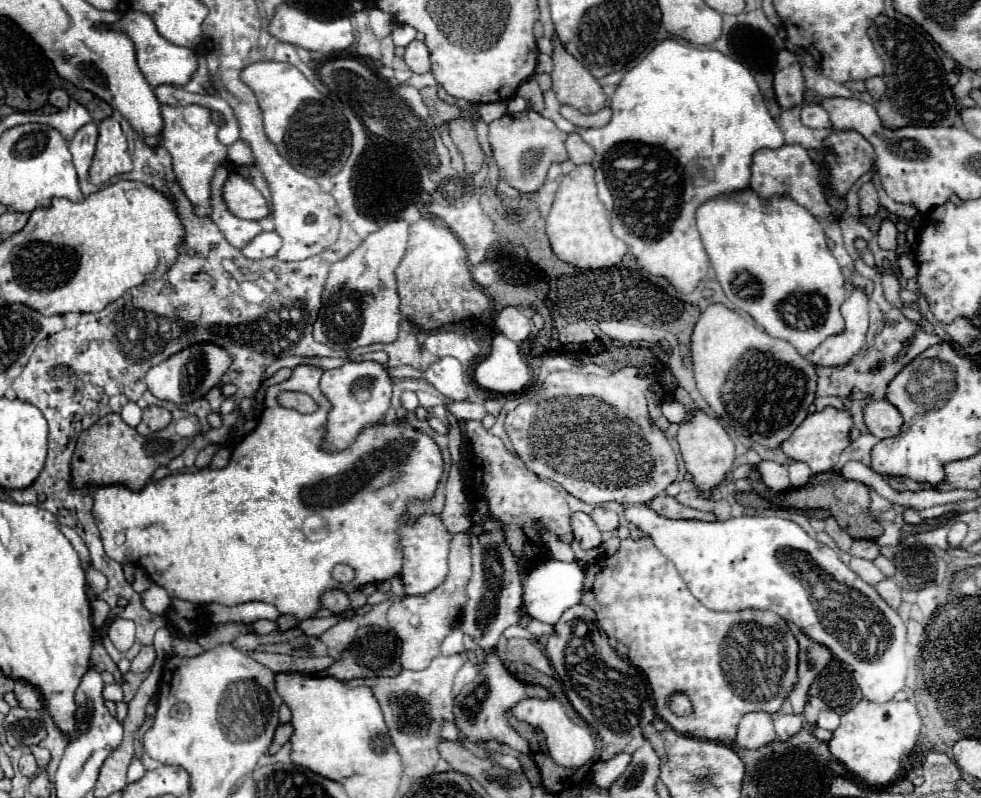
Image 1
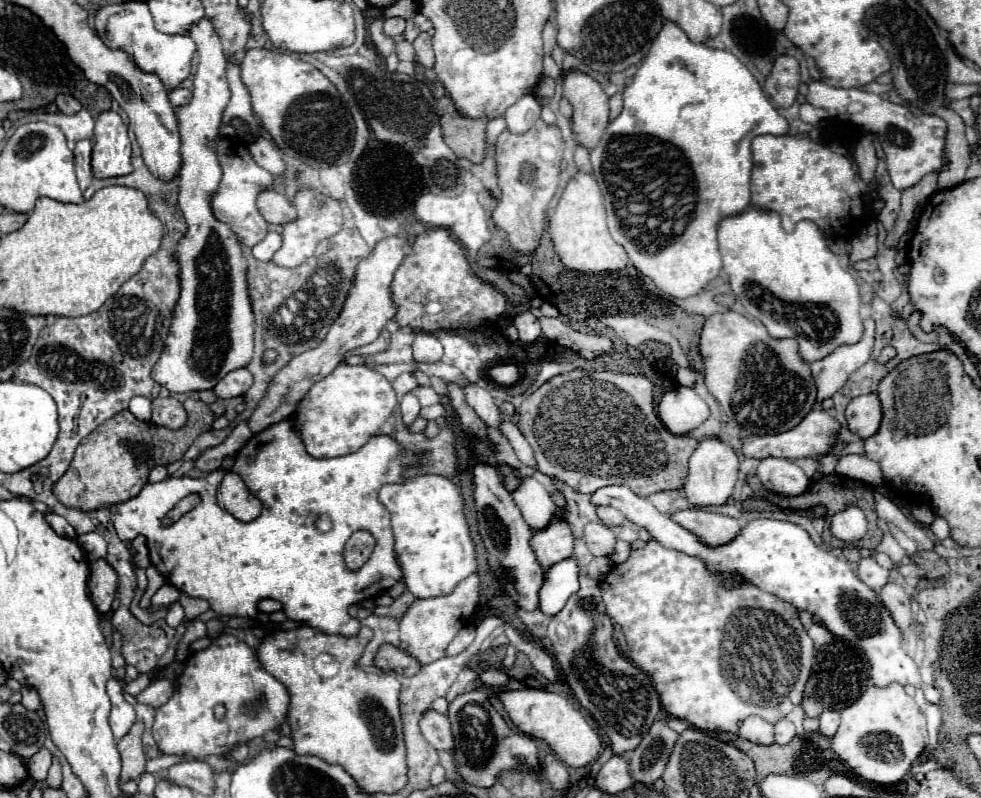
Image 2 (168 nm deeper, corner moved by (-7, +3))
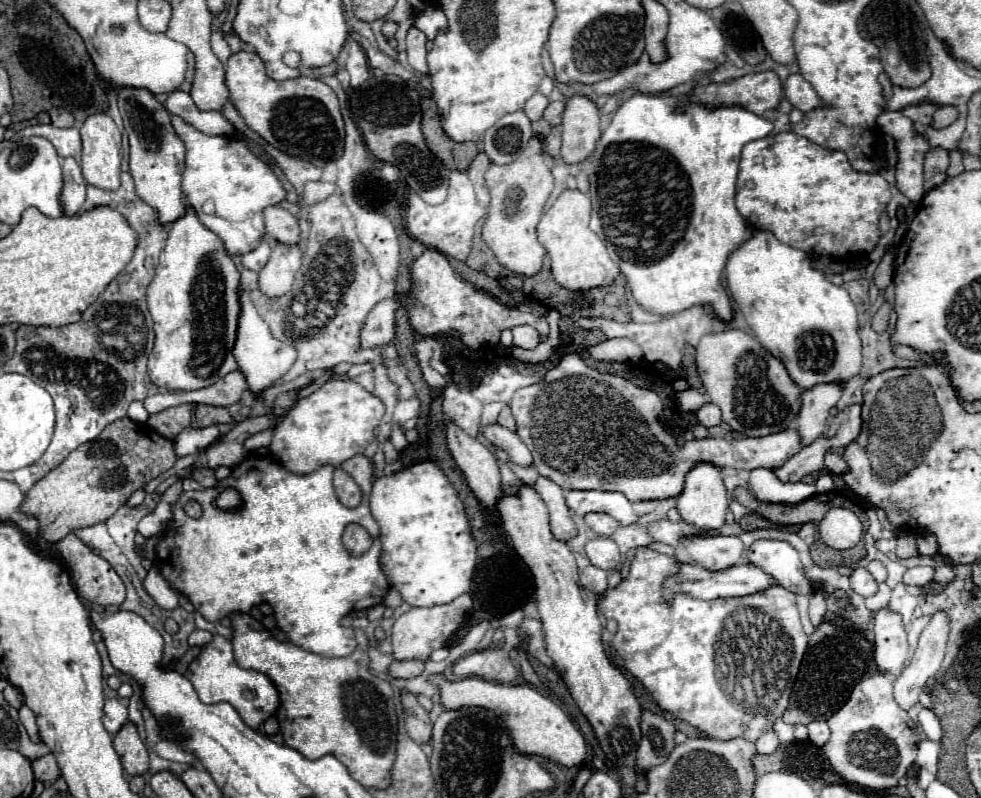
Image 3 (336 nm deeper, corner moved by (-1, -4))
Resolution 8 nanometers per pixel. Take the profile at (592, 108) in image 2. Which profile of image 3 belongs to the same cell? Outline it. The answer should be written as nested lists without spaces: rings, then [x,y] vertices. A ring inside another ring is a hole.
[[[572,96],[562,118],[562,162],[580,164],[600,138],[600,110],[586,96]]]

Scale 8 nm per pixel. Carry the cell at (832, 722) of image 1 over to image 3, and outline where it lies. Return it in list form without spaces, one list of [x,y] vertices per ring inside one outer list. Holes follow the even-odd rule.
[[[814,720],[808,724],[808,738],[816,746],[824,746],[826,740],[830,738],[830,728],[824,720]]]

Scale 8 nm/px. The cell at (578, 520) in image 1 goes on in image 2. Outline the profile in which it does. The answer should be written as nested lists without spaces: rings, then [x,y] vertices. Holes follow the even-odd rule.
[[[588,523],[584,527],[584,541],[588,545],[588,549],[592,551],[592,555],[602,557],[602,555],[610,555],[616,543],[616,537],[612,533],[612,529],[604,523]]]

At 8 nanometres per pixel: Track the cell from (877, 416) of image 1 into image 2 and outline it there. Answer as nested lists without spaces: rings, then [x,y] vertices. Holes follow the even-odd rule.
[[[870,393],[870,395],[860,395],[852,399],[846,409],[846,419],[848,419],[850,431],[860,435],[862,439],[876,435],[882,423],[882,407],[880,407],[878,395]]]

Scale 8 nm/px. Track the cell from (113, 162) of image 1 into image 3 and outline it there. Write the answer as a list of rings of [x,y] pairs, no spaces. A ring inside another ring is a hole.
[[[92,114],[84,120],[80,128],[82,136],[82,174],[88,184],[100,190],[116,190],[120,186],[120,130],[116,128],[114,120],[108,114]]]

